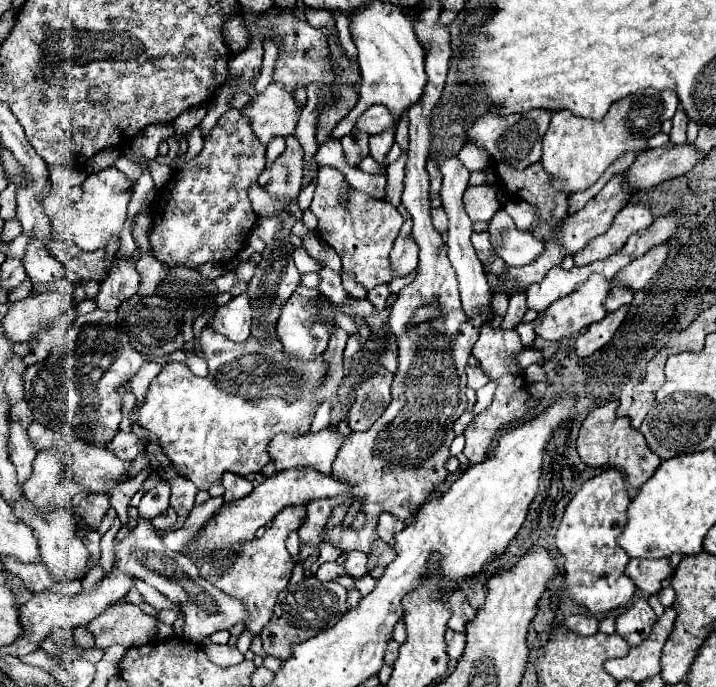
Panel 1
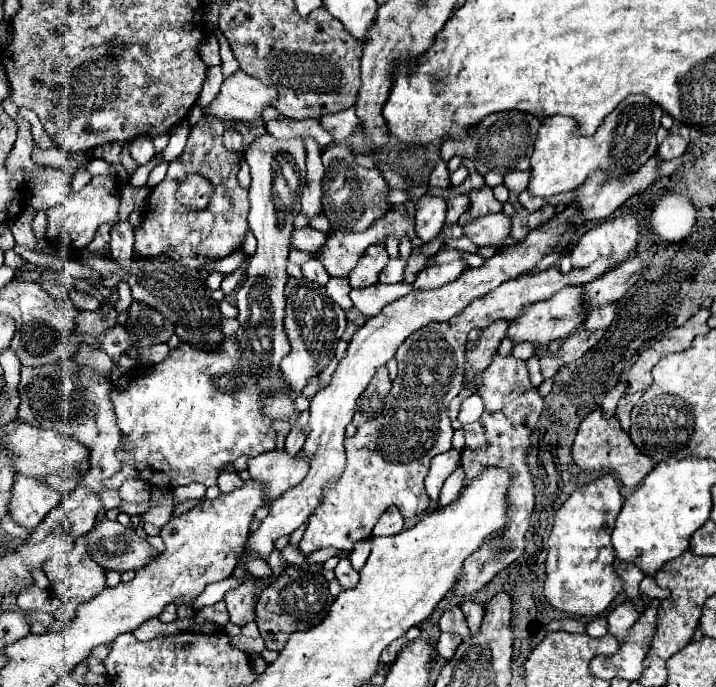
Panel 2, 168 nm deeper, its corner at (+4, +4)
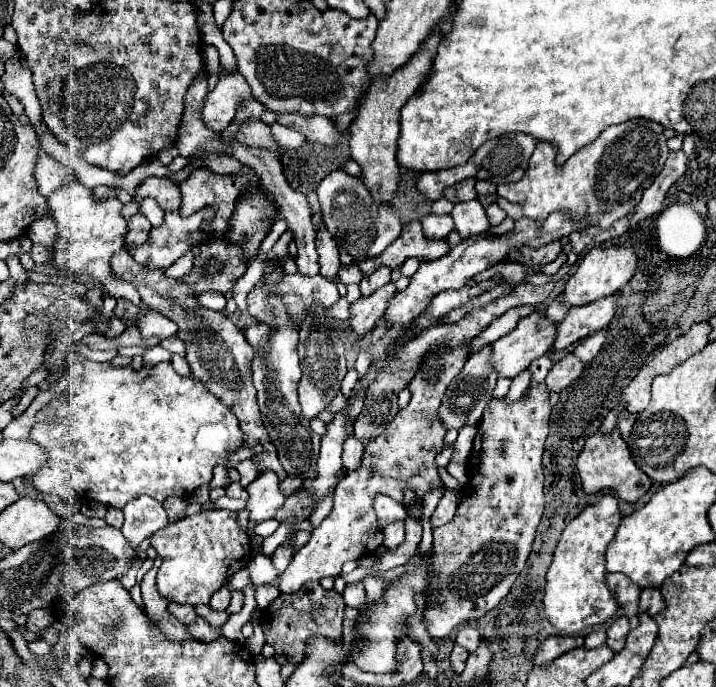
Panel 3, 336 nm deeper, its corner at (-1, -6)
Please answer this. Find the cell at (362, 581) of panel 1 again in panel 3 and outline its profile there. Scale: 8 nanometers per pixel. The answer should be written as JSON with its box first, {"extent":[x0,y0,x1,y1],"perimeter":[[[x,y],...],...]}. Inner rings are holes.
{"extent":[343,582,365,608],"perimeter":[[[361,582],[357,584],[347,584],[347,588],[343,590],[343,598],[347,606],[353,608],[363,608],[365,606],[365,588]]]}

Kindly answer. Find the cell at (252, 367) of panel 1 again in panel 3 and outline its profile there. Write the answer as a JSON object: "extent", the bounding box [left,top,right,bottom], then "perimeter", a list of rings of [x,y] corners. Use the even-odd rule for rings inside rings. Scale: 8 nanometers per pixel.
{"extent":[29,358,243,508],"perimeter":[[[77,358],[67,366],[65,376],[69,378],[67,390],[37,412],[29,432],[29,440],[47,450],[43,470],[37,470],[33,476],[33,484],[41,492],[59,498],[65,498],[71,490],[77,494],[83,492],[89,500],[99,500],[113,508],[123,508],[129,500],[139,498],[141,494],[163,502],[165,498],[185,496],[199,486],[209,484],[213,466],[227,466],[227,452],[237,450],[243,444],[243,432],[237,426],[233,412],[211,396],[193,376],[179,376],[171,362],[133,370],[131,366],[119,368],[107,362],[99,364],[87,358]]]}

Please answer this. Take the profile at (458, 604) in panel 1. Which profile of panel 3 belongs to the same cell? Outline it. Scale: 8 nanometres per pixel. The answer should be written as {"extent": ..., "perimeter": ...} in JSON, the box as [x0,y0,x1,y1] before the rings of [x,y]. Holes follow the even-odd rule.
{"extent":[455,624,481,652],"perimeter":[[[461,624],[457,628],[457,636],[455,636],[455,642],[463,648],[467,648],[469,652],[475,652],[479,648],[479,642],[481,642],[481,636],[475,628],[471,628],[469,624]]]}

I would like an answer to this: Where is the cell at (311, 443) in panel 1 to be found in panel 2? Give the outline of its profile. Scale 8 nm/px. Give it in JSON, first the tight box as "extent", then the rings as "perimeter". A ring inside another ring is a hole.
{"extent":[248,448,310,502],"perimeter":[[[274,448],[248,460],[248,472],[254,480],[266,482],[266,496],[272,502],[288,488],[304,480],[310,456],[290,456],[286,448]]]}

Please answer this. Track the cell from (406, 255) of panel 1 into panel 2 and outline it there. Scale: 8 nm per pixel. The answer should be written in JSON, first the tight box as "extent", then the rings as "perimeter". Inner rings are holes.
{"extent":[378,256,406,284],"perimeter":[[[400,256],[390,258],[390,260],[388,260],[388,264],[386,264],[386,268],[380,272],[378,282],[380,282],[380,284],[402,282],[402,278],[404,278],[404,268],[406,268],[406,262],[404,262]]]}

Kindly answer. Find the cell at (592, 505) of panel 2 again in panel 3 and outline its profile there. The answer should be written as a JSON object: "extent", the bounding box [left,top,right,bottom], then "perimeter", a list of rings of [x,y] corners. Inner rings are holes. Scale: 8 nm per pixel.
{"extent":[543,494,621,634],"perimeter":[[[605,494],[595,506],[587,506],[563,530],[547,572],[543,596],[545,614],[561,634],[577,634],[581,628],[599,626],[615,616],[619,606],[605,584],[605,548],[613,540],[619,522],[621,514],[617,498]]]}

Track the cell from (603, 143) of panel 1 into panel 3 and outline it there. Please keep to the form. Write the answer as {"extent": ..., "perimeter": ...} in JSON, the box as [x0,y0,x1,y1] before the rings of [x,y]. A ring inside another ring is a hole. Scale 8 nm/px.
{"extent":[497,118,669,230],"perimeter":[[[637,118],[609,126],[595,142],[581,148],[563,166],[555,164],[555,154],[555,146],[537,142],[521,182],[499,184],[497,196],[519,204],[523,216],[535,222],[543,222],[551,212],[561,212],[575,222],[583,220],[587,226],[609,230],[615,220],[627,216],[637,206],[643,190],[647,190],[661,172],[669,148],[663,136],[663,126]]]}

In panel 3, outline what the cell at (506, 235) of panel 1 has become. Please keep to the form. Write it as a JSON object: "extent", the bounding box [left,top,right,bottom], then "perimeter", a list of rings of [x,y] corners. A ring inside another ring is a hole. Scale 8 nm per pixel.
{"extent":[451,200,489,238],"perimeter":[[[477,200],[469,202],[457,202],[451,218],[455,222],[455,230],[461,234],[461,238],[469,238],[475,234],[483,234],[489,230],[489,220],[485,216],[485,208]]]}

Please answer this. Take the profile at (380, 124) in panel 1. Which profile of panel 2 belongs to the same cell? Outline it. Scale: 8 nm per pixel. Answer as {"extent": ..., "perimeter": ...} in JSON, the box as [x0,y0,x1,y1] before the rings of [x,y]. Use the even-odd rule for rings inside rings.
{"extent":[320,108,360,142],"perimeter":[[[348,108],[336,114],[326,114],[320,118],[320,124],[334,136],[334,142],[344,142],[352,132],[360,130],[360,120],[356,116],[356,108]]]}

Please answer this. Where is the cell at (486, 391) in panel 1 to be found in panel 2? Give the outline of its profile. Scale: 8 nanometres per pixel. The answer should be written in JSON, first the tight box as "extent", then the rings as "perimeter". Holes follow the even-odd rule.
{"extent":[458,394,482,424],"perimeter":[[[472,394],[470,398],[466,398],[462,402],[462,408],[460,408],[460,414],[458,414],[458,420],[462,424],[470,424],[474,420],[478,420],[482,416],[482,398],[478,394]]]}

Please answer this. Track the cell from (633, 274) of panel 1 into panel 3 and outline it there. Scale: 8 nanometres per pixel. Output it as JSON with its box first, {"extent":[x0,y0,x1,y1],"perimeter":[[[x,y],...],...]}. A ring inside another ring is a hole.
{"extent":[549,294,619,352],"perimeter":[[[619,294],[609,296],[609,298],[601,298],[601,300],[591,302],[587,306],[571,308],[569,314],[565,316],[565,320],[557,324],[555,342],[549,352],[561,352],[567,346],[605,328],[615,316],[617,298],[619,298]]]}

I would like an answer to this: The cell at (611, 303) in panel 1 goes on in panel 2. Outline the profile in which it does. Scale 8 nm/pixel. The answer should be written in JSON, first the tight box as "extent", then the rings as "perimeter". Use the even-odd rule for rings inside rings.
{"extent":[584,302,618,332],"perimeter":[[[616,302],[614,304],[606,304],[602,308],[594,308],[588,314],[588,318],[584,322],[584,328],[590,330],[590,332],[594,332],[598,328],[608,328],[610,322],[616,318],[616,310],[618,310],[618,304]]]}

